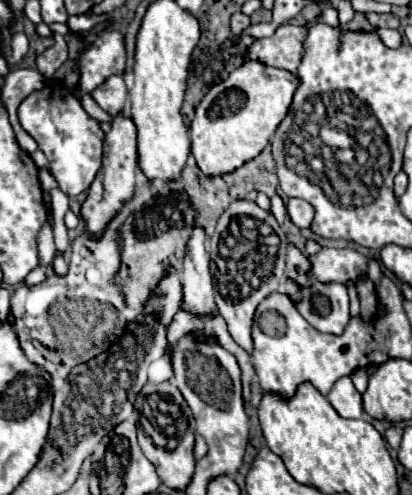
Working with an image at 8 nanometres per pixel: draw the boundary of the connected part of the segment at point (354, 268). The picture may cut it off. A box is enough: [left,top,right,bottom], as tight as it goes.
[309,247,367,283]

